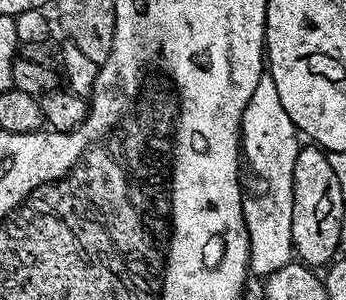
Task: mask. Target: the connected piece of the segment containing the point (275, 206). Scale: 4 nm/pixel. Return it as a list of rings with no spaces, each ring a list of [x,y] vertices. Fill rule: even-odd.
[[[268,72],[262,74],[251,100],[241,117],[241,144],[243,158],[249,166],[265,181],[265,195],[261,198],[261,218],[248,223],[249,228],[249,274],[265,279],[271,272],[279,272],[283,264],[294,261],[293,241],[291,240],[291,209],[287,204],[293,200],[293,173],[295,156],[299,149],[299,131],[287,116],[275,80]]]

